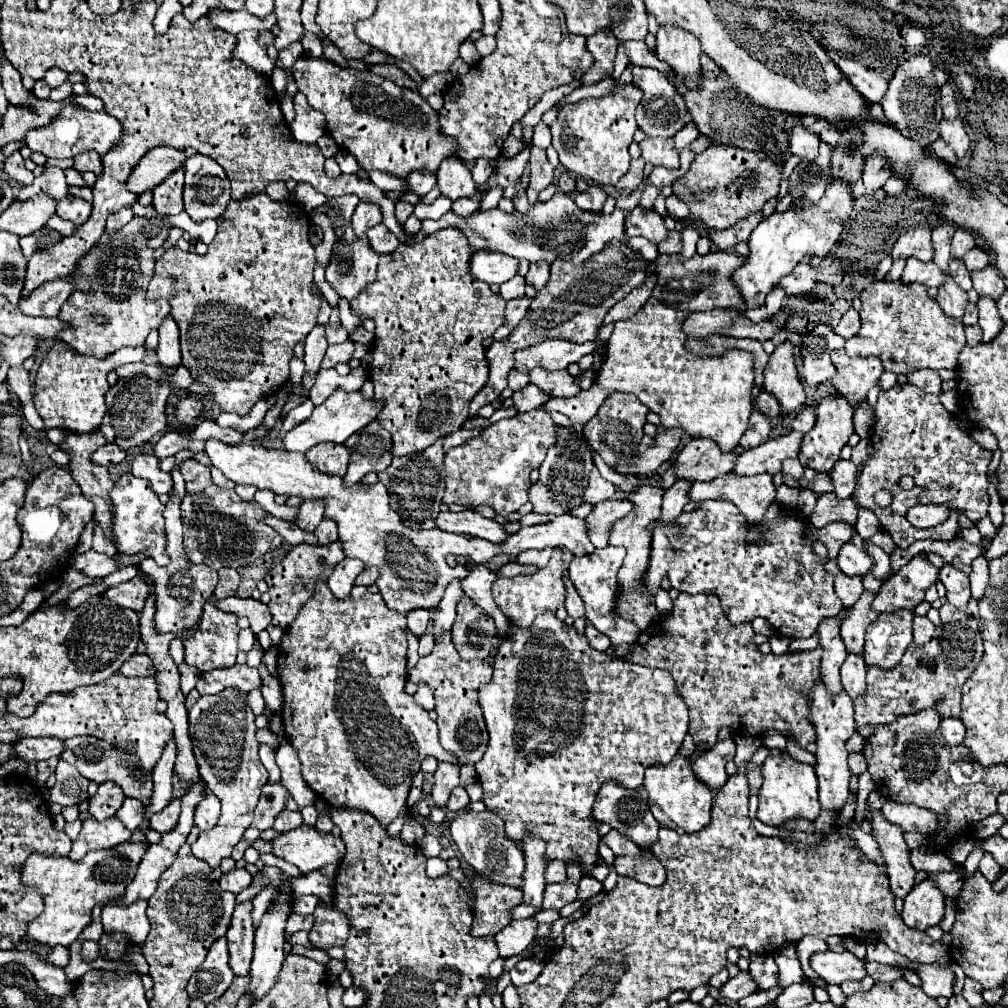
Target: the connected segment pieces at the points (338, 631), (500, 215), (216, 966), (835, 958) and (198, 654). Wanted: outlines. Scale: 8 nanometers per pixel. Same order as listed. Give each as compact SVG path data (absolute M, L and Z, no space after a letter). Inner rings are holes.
M318 582L312 598L284 632L278 650L278 678L284 688L284 734L298 752L304 780L328 806L368 812L378 818L382 826L390 826L396 818L416 822L416 814L406 800L412 778L426 756L458 764L458 760L440 746L436 722L404 692L408 678L406 630L406 616L390 610L380 594L366 592L360 600L340 600L330 594L326 582Z
M556 192L548 202L536 202L532 206L532 216L522 212L506 214L500 208L492 210L476 210L466 218L456 216L454 212L446 212L440 220L422 220L422 230L432 234L442 228L458 228L466 234L470 248L500 252L512 258L524 258L532 264L536 262L554 262L566 260L574 264L582 264L592 254L604 250L610 240L624 240L626 238L626 212L614 210L612 214L594 214L584 212L576 206L572 196L564 192ZM566 244L566 248L564 248Z
M218 938L210 946L206 960L192 974L192 978L188 982L188 996L200 998L206 1004L220 998L234 978L228 958L230 956L226 950L226 938Z
M820 952L810 958L812 970L828 984L842 984L844 980L862 980L866 976L864 960L838 952Z
M206 602L198 628L186 640L186 656L184 656L186 664L194 666L200 672L210 672L216 668L234 666L236 664L236 652L238 652L236 642L238 642L238 632L240 632L236 620L238 620L236 614L226 614L226 612L218 610L214 604Z

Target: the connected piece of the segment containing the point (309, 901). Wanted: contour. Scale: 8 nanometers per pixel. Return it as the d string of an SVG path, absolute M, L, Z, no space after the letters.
M302 896L302 898L294 904L292 910L294 910L296 914L312 914L314 908L318 906L318 902L320 902L320 900L318 900L316 896Z

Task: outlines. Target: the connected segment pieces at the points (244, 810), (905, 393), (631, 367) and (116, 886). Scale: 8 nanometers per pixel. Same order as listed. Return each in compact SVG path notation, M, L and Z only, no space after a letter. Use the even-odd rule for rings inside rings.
M226 688L216 696L202 696L188 710L188 722L200 778L222 802L218 824L212 830L200 832L198 840L192 844L192 854L208 862L212 868L218 868L222 858L232 854L232 848L242 840L244 830L250 826L262 786L268 782L268 770L258 758L260 744L254 736L254 714L246 704L246 692Z
M912 384L906 386L894 386L890 392L878 396L876 404L876 424L872 432L872 446L874 456L866 464L860 476L860 486L856 488L856 500L860 506L866 506L876 512L882 528L894 538L898 548L908 548L916 540L916 528L906 520L908 508L916 504L942 504L942 502L980 502L980 498L988 498L988 486L986 486L986 470L990 464L992 454L982 450L966 432L962 432L954 420L954 416L940 404L936 394L926 394L924 390L918 390ZM902 476L914 478L912 490L898 490L898 480ZM890 490L892 492L892 504L890 506L878 506L874 502L876 492Z
M650 298L630 320L620 320L614 324L614 332L608 340L608 348L606 348L606 360L598 372L598 380L594 382L594 386L590 390L582 390L578 396L574 398L550 398L544 408L546 410L556 410L562 412L566 416L572 418L572 422L576 424L586 424L598 410L598 406L602 404L602 400L610 394L610 392L630 392L634 396L638 396L644 406L648 406L648 410L656 412L662 420L664 428L672 428L678 426L680 430L684 430L684 434L688 436L702 436L702 438L710 438L718 444L718 448L722 452L730 452L738 446L740 436L746 432L748 426L748 418L752 412L752 386L754 386L754 356L750 352L744 350L728 350L724 356L720 358L700 358L688 350L684 350L684 340L688 338L682 332L682 318L686 318L688 314L674 310L670 306L664 306L662 302L658 302L656 298Z
M124 842L110 850L92 850L76 862L68 856L32 854L22 868L20 882L24 888L32 888L42 894L44 912L30 922L28 938L48 948L54 948L56 944L70 946L90 924L92 908L96 904L106 904L112 898L124 896L124 888L134 878L144 852L146 846Z

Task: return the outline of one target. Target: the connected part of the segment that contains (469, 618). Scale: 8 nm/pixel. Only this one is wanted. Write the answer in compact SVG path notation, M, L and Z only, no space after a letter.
M464 596L456 608L456 620L452 626L452 642L464 660L488 660L494 654L496 626L494 620L482 612L482 608Z

